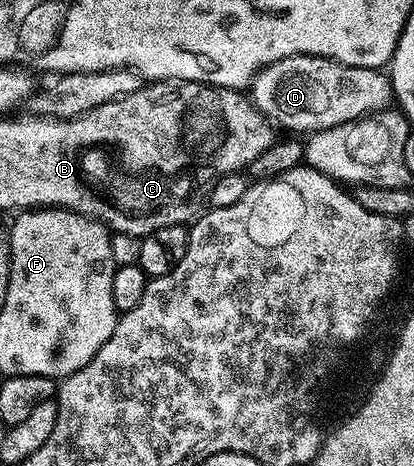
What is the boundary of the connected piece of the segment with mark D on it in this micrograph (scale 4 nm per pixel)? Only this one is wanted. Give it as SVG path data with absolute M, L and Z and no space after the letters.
M320 55L286 57L261 69L250 84L250 98L277 128L285 127L288 133L330 129L391 108L394 103L392 80L383 70L351 67Z

